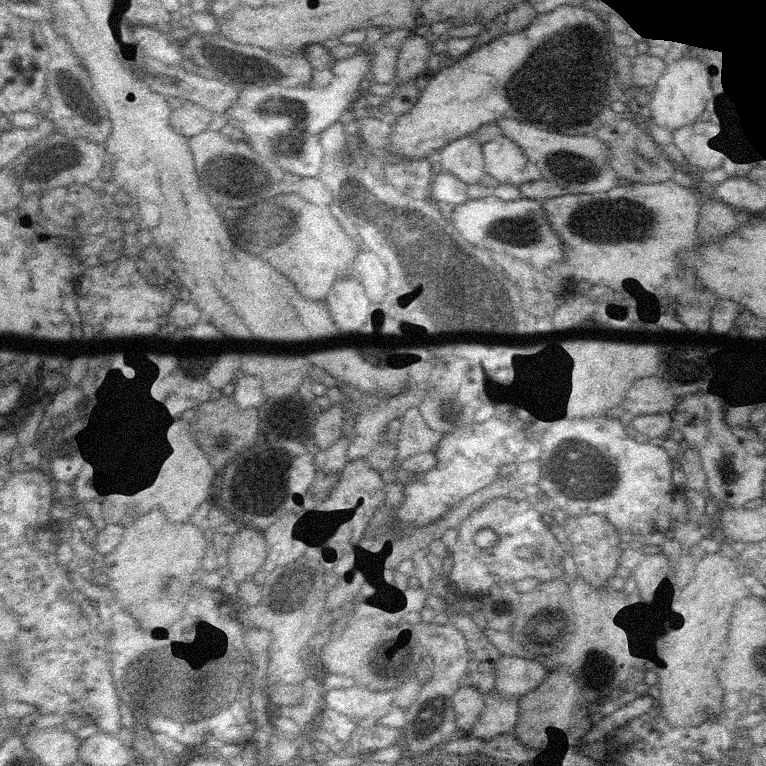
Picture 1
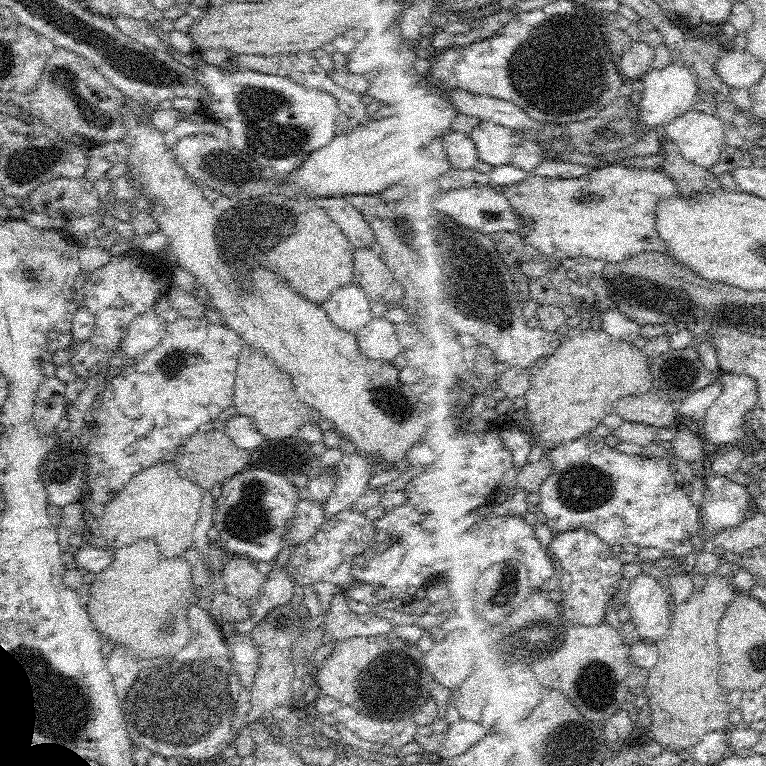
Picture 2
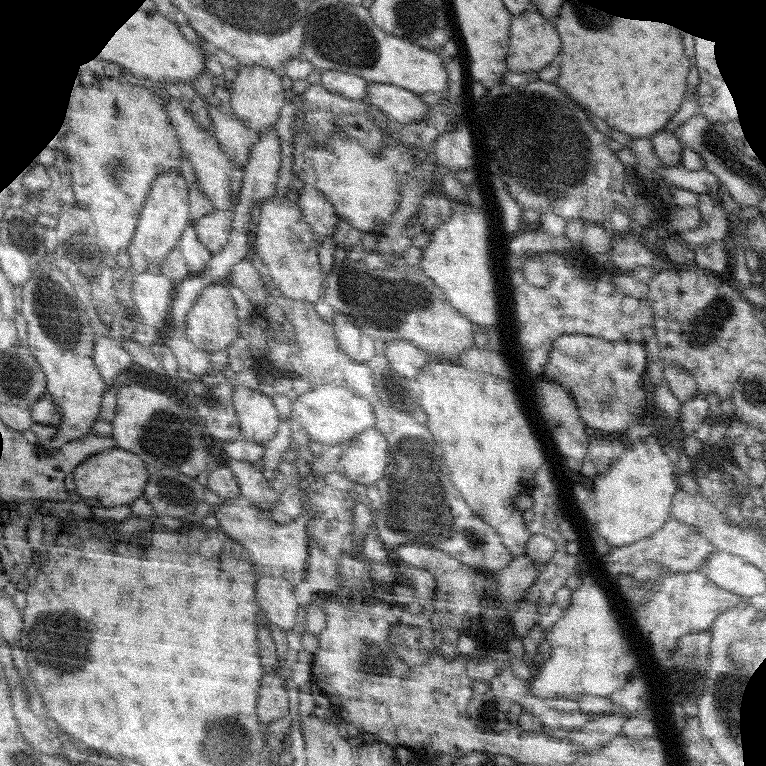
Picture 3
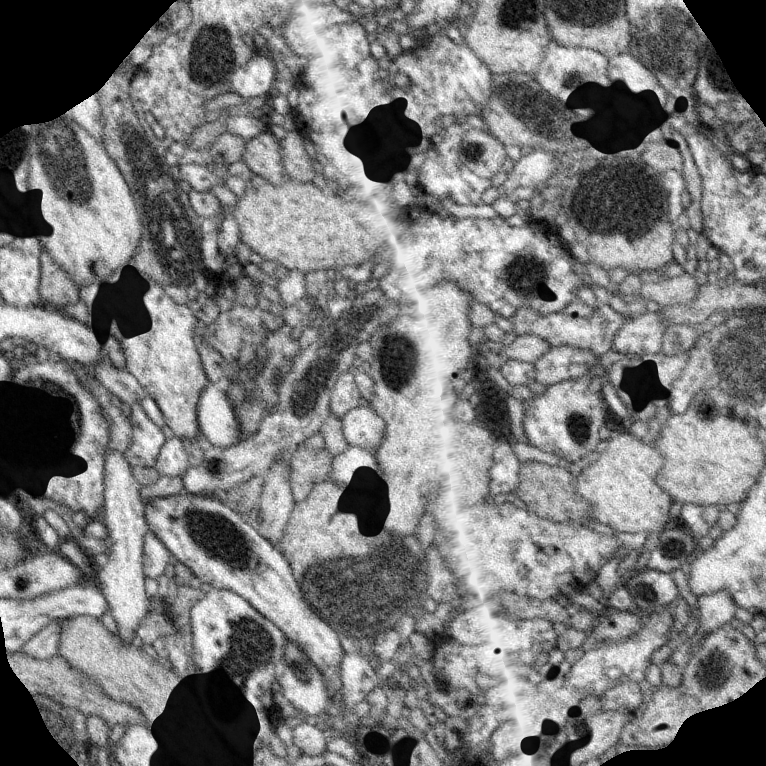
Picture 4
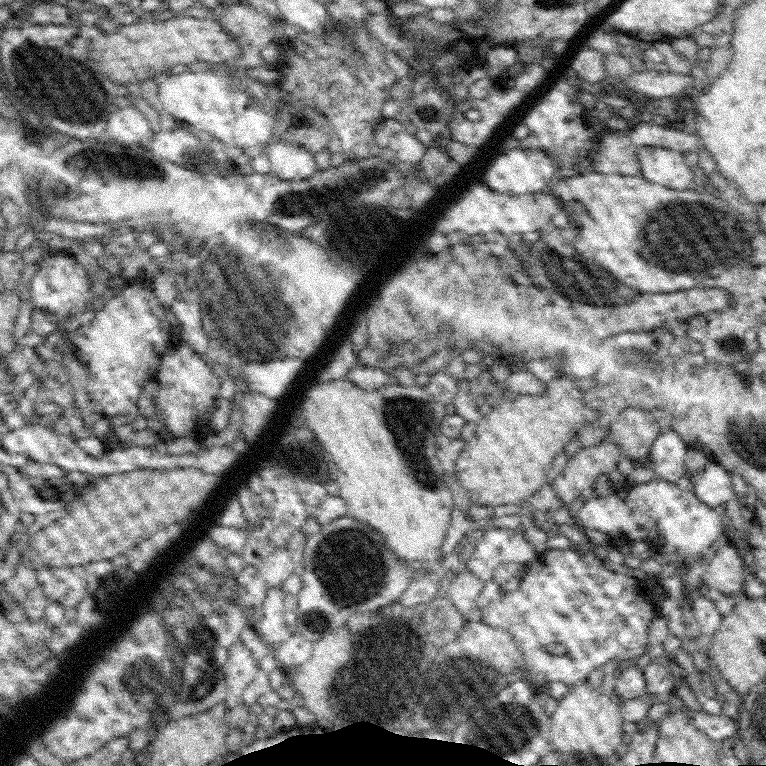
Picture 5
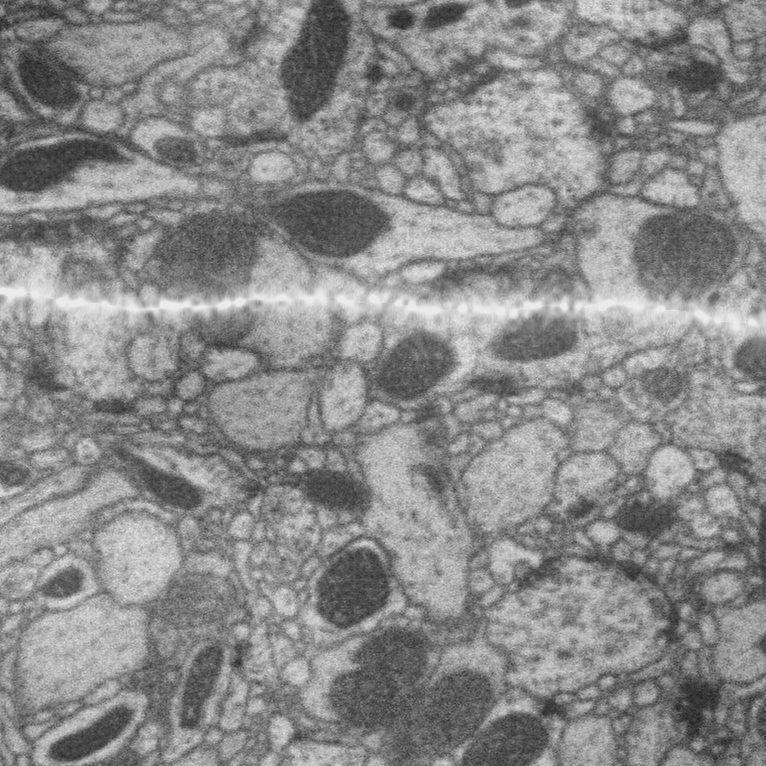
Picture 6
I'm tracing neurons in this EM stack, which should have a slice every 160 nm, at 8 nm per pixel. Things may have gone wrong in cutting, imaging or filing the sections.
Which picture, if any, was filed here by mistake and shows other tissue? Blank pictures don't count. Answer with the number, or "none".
3

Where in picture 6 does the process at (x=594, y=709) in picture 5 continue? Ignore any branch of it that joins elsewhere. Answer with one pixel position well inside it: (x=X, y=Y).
(x=587, y=746)

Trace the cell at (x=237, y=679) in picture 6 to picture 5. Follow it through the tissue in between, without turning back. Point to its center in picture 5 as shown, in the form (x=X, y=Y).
(x=243, y=666)

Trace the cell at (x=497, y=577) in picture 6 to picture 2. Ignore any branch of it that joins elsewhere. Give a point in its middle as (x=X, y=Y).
(x=495, y=539)

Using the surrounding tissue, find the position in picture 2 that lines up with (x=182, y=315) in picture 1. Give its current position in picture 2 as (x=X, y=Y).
(x=185, y=298)

